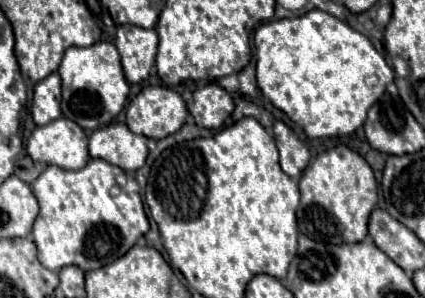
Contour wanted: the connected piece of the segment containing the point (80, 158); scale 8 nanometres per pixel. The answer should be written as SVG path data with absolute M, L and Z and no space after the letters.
M67 117L35 127L27 139L27 155L45 165L81 169L89 161L85 131Z

